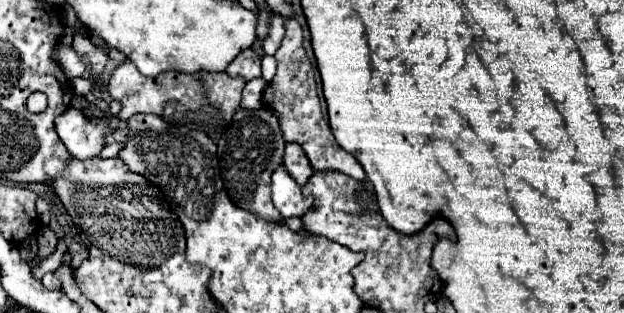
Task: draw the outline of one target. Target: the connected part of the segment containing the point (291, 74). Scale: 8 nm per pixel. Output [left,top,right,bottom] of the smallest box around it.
[264,18,366,180]

